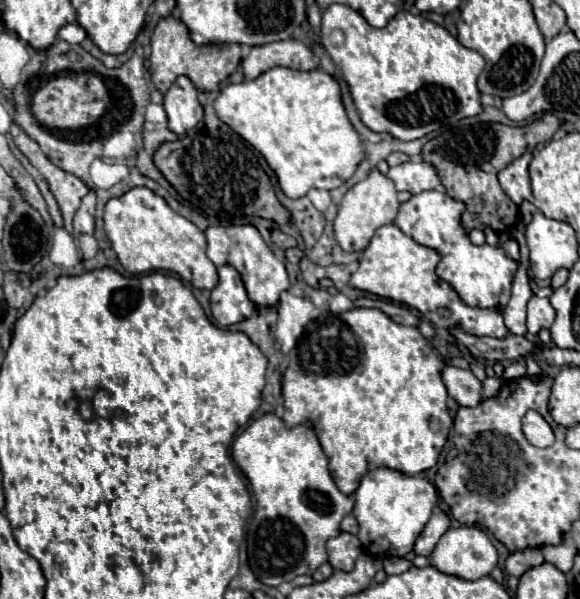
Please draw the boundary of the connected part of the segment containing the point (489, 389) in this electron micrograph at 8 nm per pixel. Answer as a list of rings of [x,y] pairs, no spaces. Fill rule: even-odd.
[[[487,377],[481,385],[483,387],[482,399],[488,399],[497,395],[503,385],[503,380],[498,377]]]

